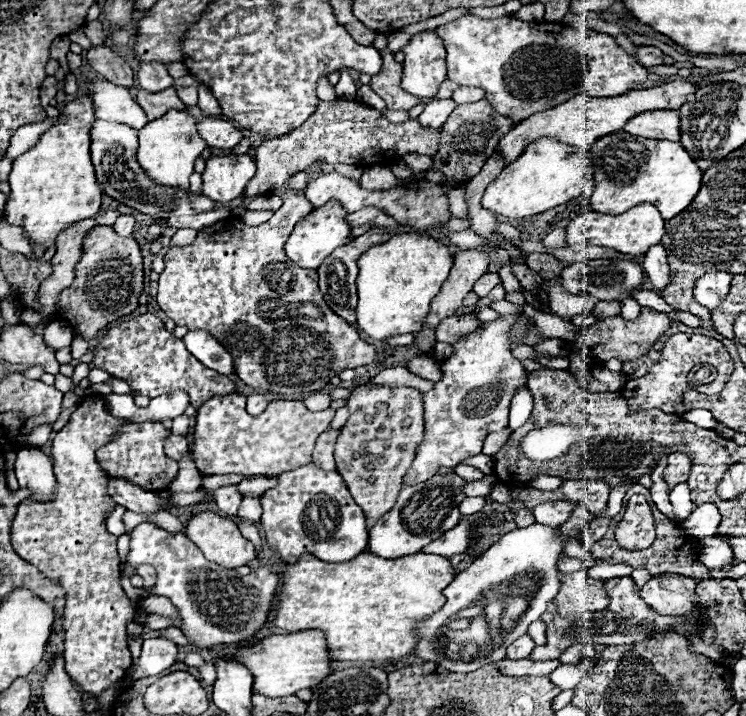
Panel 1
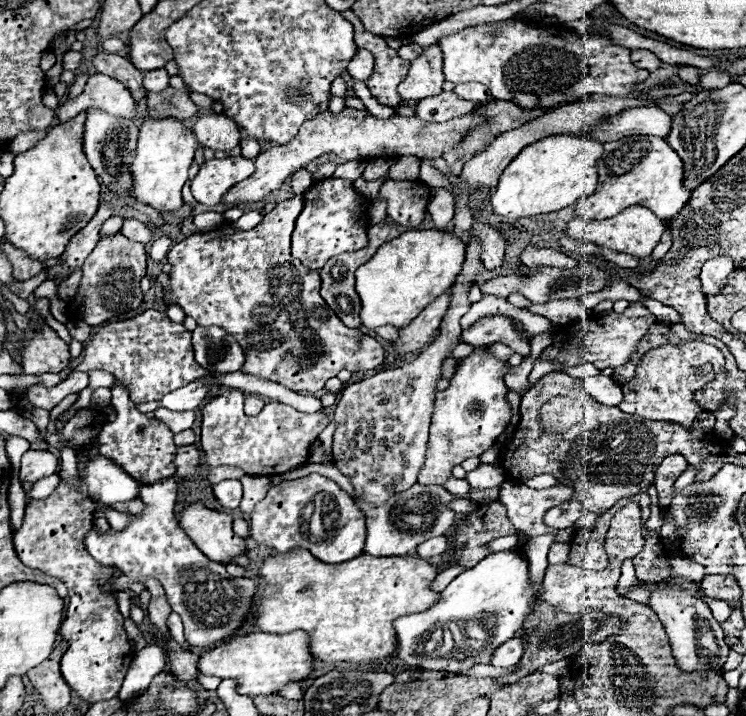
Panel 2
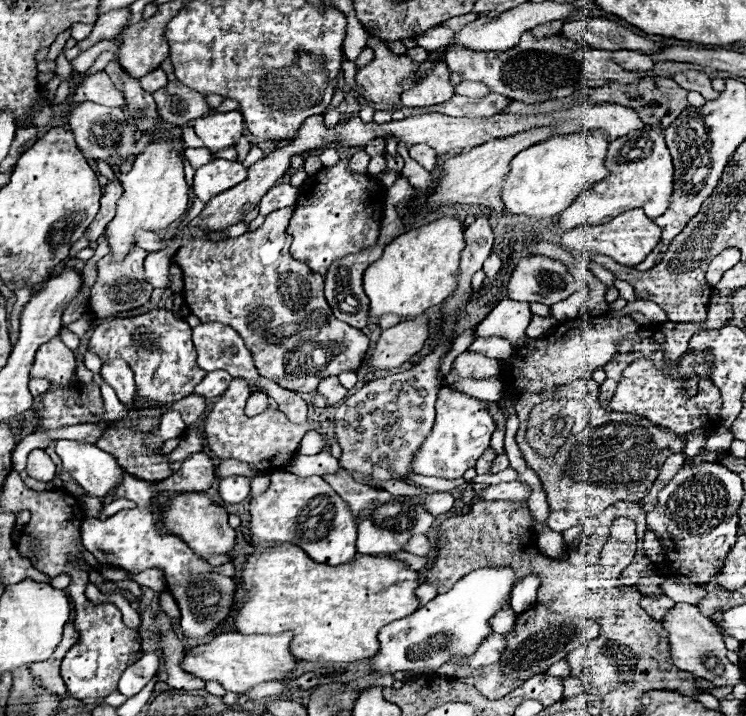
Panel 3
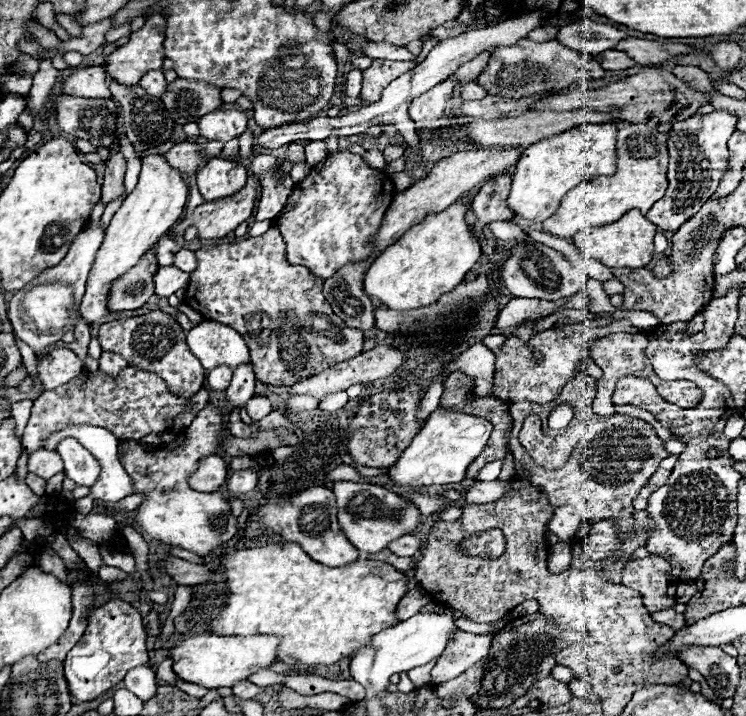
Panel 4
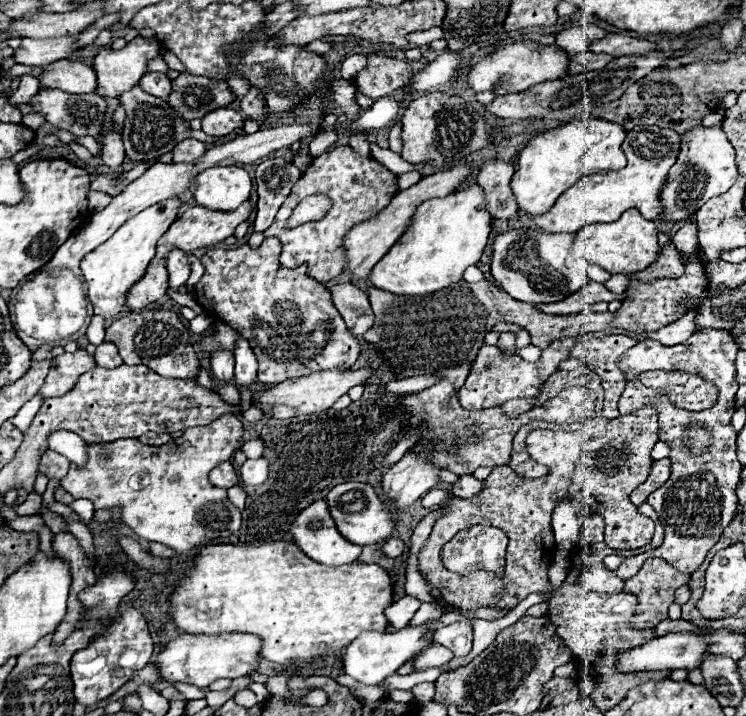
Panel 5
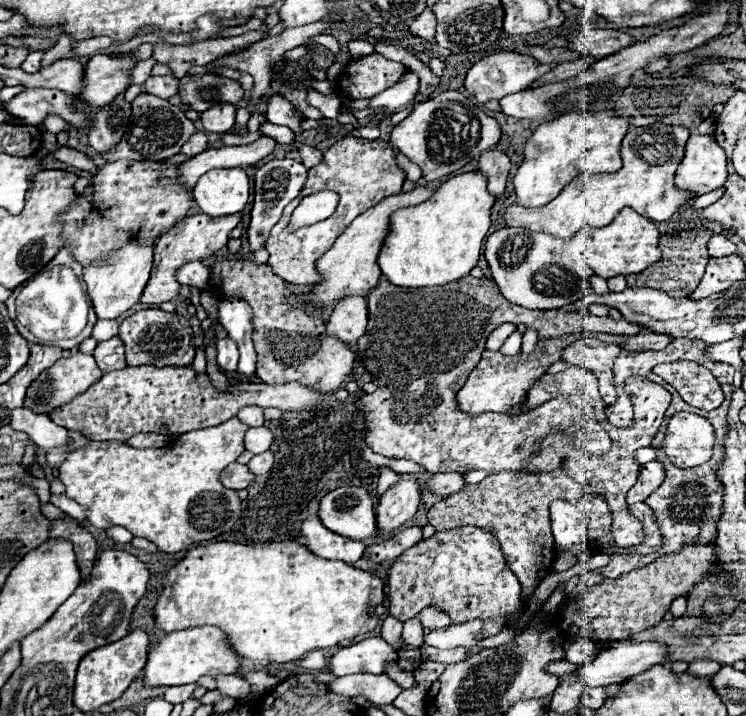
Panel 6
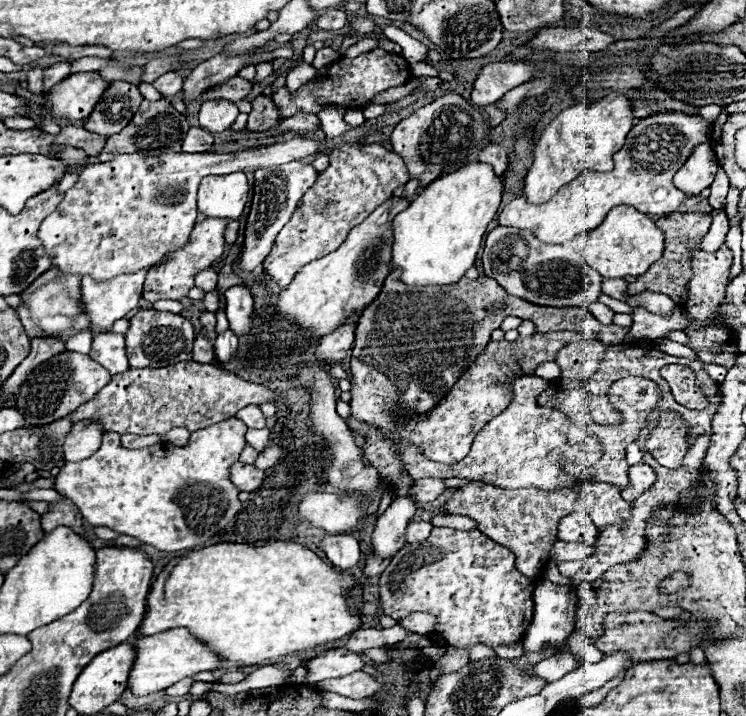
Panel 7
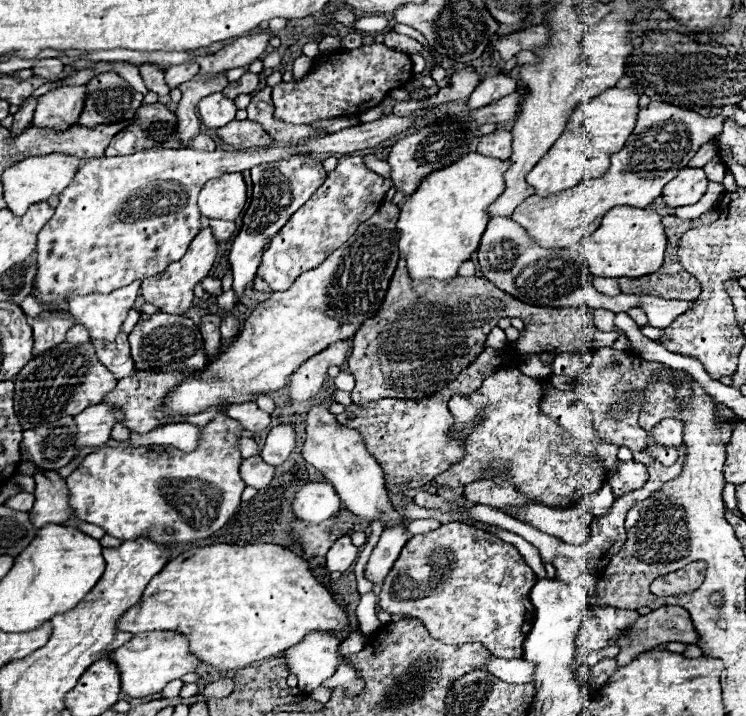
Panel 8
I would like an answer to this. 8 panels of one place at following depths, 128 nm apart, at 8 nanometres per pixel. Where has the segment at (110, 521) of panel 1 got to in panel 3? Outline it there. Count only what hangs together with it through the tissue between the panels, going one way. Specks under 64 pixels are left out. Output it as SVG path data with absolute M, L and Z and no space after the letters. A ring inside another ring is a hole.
M118 499L110 502L110 504L106 504L104 508L102 508L102 512L96 516L98 520L106 520L106 518L110 518L112 514L116 514L118 511L123 509L134 509L137 507L137 504L134 501L127 499Z

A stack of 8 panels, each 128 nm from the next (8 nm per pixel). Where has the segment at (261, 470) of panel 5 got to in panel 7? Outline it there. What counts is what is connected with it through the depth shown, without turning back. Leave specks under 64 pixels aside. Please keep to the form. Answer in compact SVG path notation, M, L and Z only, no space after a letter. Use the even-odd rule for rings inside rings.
M272 444L272 446L268 446L268 448L264 448L260 452L260 456L254 462L254 466L262 468L262 470L268 470L268 468L276 466L280 462L280 458L282 458L282 446L280 444Z

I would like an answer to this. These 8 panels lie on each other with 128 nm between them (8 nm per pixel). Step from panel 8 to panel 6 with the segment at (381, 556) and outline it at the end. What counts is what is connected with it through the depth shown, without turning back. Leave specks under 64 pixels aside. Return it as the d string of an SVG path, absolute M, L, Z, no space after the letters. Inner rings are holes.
M400 476L400 482L394 484L382 498L376 510L378 536L386 536L408 522L420 502L420 484L414 478Z

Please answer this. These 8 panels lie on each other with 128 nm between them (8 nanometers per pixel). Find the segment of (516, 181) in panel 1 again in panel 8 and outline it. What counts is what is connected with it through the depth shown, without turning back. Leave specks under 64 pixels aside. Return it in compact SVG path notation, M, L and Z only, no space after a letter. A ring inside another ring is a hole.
M608 88L602 94L582 102L570 116L562 136L546 152L546 156L526 176L526 182L536 188L538 196L550 196L574 188L584 178L598 178L610 166L610 156L620 152L636 126L638 96L630 88Z

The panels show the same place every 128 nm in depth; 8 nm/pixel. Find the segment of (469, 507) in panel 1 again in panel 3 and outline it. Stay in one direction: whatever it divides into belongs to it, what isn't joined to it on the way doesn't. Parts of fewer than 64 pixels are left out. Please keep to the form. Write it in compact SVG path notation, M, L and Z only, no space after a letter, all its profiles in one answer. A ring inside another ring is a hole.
M434 492L434 494L428 494L422 498L422 506L426 506L426 512L440 516L440 514L446 514L452 510L454 496L448 492Z

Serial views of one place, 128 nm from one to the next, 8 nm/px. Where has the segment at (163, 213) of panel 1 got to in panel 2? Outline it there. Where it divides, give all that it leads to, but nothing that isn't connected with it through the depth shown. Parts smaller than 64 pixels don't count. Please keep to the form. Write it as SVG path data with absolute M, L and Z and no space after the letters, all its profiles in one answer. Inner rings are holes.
M96 108L86 110L86 130L82 138L82 152L86 154L90 166L102 178L102 182L118 196L120 192L130 196L130 164L136 156L136 138L138 126L132 120L122 116L106 116L106 112L98 112Z

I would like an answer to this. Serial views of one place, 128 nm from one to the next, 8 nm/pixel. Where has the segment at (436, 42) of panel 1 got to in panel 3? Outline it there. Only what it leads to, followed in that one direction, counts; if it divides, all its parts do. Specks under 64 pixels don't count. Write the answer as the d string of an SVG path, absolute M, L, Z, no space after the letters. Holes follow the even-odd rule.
M438 62L430 74L422 76L420 82L402 94L402 106L406 108L426 108L442 104L454 96L454 84L450 82L450 70L444 62ZM436 98L436 100L434 100Z

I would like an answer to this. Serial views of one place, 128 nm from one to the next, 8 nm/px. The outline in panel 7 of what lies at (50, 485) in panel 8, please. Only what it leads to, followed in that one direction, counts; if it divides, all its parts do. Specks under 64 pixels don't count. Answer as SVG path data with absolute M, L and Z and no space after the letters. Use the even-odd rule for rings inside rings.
M62 498L60 502L50 504L48 512L42 514L42 530L50 532L56 526L68 526L78 534L84 534L82 528L82 516L78 516L78 508L74 508L72 500Z

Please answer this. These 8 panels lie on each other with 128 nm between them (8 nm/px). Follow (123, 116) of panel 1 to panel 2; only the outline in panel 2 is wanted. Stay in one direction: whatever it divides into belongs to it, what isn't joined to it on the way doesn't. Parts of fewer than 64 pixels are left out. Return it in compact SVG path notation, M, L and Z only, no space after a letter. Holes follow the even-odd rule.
M92 74L86 82L84 92L76 98L68 98L60 106L58 118L60 122L66 122L86 108L100 108L112 116L124 116L132 120L136 118L136 104L130 92L122 84L118 84L118 80L102 74ZM28 130L28 132L22 132L22 134L18 134L16 138L10 140L10 146L8 146L8 148L10 148L10 152L20 154L20 152L32 148L32 146L34 146L36 142L40 142L44 136L46 136L46 130Z

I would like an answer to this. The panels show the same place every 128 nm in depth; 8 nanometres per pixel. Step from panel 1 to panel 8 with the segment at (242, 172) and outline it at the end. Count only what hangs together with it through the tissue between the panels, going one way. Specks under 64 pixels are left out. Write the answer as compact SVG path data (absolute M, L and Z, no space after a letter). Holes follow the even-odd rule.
M224 174L204 184L198 196L202 216L236 220L246 204L246 184L242 174Z

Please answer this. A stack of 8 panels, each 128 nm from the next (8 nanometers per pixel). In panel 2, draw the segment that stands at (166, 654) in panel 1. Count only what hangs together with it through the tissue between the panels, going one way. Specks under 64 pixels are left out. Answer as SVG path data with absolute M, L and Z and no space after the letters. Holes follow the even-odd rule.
M146 646L140 652L136 652L136 658L132 660L124 684L118 692L120 700L132 700L138 698L152 682L156 674L160 674L166 666L166 654L160 646Z

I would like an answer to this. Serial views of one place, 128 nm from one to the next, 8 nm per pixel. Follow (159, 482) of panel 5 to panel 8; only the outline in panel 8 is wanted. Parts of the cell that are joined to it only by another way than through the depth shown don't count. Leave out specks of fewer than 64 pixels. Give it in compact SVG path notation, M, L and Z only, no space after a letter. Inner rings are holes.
M220 412L210 424L206 424L200 444L194 452L186 454L172 446L140 446L140 448L102 448L90 456L66 478L70 506L74 516L84 522L100 526L106 534L120 540L134 540L148 536L158 544L180 544L208 538L220 530L240 504L240 494L246 488L238 474L242 456L238 450L238 434L242 428ZM166 528L174 528L174 534L166 534Z

